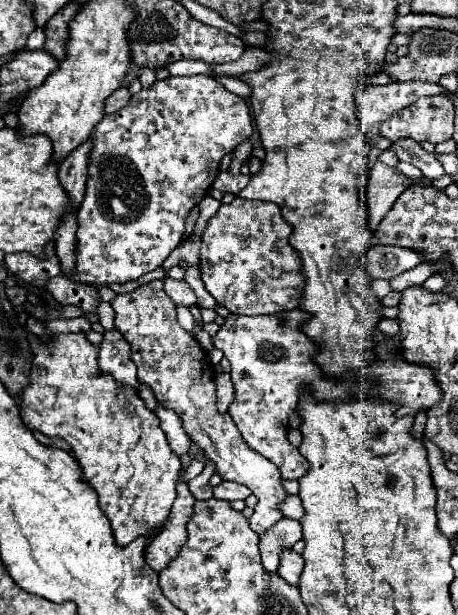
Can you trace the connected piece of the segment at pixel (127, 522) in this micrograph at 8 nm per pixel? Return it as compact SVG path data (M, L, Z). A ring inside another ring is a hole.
M83 332L52 334L48 341L35 335L28 336L33 360L29 372L29 386L23 390L19 402L21 418L29 430L39 430L49 438L63 438L77 462L83 466L85 480L97 490L99 506L111 522L115 542L127 546L139 536L151 536L157 526L165 522L171 504L177 498L177 480L181 460L171 452L159 418L145 408L139 394L131 388L121 388L109 374L99 370L97 346L93 346Z

